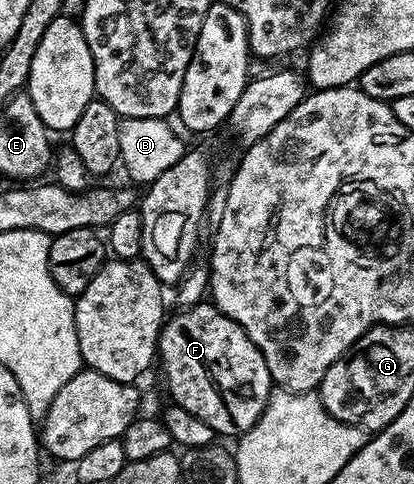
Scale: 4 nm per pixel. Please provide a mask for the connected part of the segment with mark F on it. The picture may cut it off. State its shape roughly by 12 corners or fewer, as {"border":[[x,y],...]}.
{"border":[[212,302],[164,320],[172,402],[245,435],[275,387],[263,353]]}

